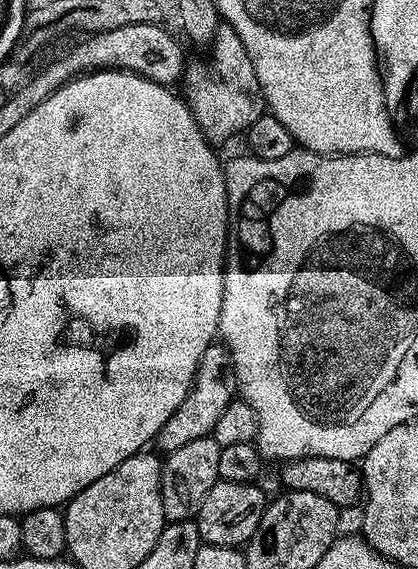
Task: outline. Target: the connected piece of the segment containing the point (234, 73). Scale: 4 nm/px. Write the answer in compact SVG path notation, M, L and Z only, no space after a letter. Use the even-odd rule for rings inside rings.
M221 22L216 28L216 37L210 45L212 61L209 64L192 64L185 67L182 77L182 95L188 102L188 108L194 114L202 134L208 139L209 144L221 146L231 138L235 132L247 133L248 128L258 118L265 115L266 105L264 95L258 86L258 74L254 74L254 62L250 62L250 54L246 54L246 46L242 46L242 38L238 38L234 26Z

